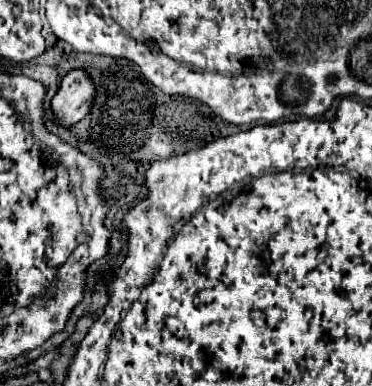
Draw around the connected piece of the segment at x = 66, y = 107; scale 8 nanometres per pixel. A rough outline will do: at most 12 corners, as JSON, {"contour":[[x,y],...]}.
{"contour":[[69,71],[51,99],[53,121],[75,125],[89,113],[93,83]]}

